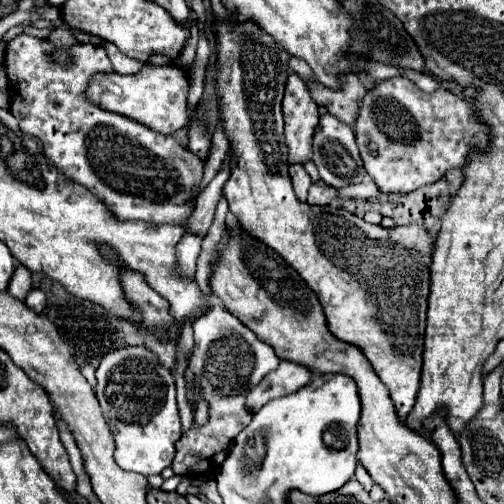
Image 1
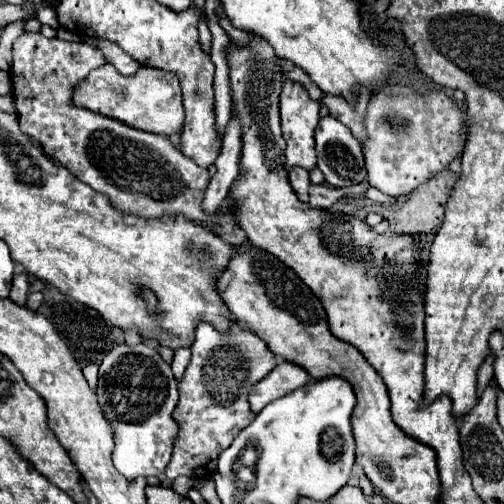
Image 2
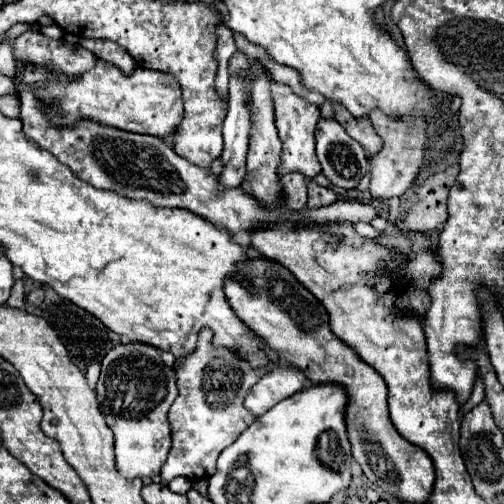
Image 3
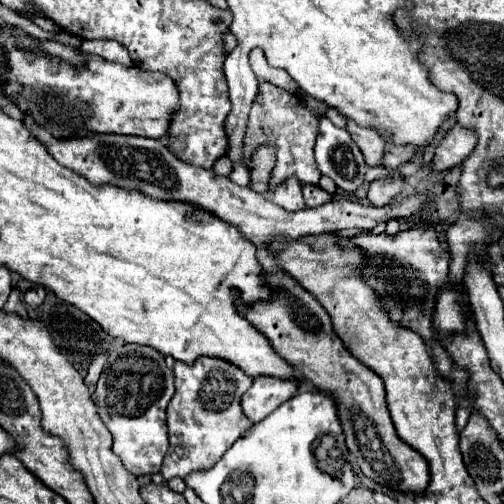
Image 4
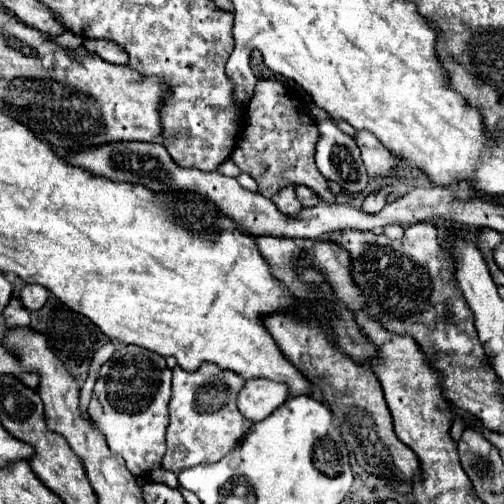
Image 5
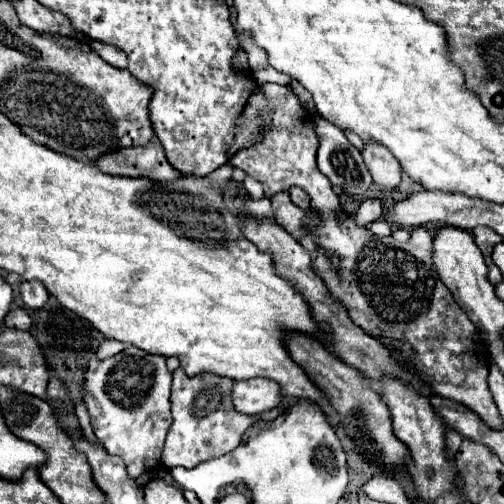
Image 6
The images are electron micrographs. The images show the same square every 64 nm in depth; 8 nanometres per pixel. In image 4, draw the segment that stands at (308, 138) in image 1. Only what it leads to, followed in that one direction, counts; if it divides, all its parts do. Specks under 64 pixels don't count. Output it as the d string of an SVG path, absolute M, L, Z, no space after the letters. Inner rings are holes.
M262 82L258 88L258 96L252 104L250 116L248 116L248 126L246 126L246 136L244 136L244 164L250 166L250 160L254 156L254 152L262 146L262 144L270 144L276 148L276 164L272 168L272 176L270 176L270 186L268 186L268 194L282 184L284 180L288 180L290 176L298 178L302 184L314 184L318 186L320 180L320 170L314 162L314 140L318 136L318 116L312 114L300 100L296 94L290 94L288 90L282 90L270 82Z

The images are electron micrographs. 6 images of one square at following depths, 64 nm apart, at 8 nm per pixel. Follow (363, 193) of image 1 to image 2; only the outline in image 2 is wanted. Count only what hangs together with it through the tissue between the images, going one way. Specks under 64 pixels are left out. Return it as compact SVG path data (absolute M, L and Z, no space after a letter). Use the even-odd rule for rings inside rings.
M371 186L367 188L365 192L365 196L373 200L374 202L377 202L377 203L381 202L381 204L386 206L393 205L396 202L395 197L387 196L382 192L380 192L378 189L372 188Z

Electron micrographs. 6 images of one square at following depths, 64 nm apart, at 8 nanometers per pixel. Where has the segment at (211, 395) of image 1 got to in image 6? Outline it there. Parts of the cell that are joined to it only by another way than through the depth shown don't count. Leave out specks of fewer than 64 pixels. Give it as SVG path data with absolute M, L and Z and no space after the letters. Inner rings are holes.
M182 368L174 372L172 398L170 398L174 422L162 450L162 464L166 468L174 468L174 466L194 468L200 462L228 454L240 444L244 432L254 422L272 421L280 414L278 408L257 416L246 416L236 412L230 400L230 386L232 386L232 380L228 378L218 378L218 376L188 378Z

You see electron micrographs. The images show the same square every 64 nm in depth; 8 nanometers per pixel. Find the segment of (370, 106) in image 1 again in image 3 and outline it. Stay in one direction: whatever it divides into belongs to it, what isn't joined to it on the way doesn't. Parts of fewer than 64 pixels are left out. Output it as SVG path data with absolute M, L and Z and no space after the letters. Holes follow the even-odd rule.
M372 112L372 124L380 138L384 140L384 148L370 160L372 164L372 178L370 178L370 196L374 200L386 200L394 196L402 196L412 182L416 180L418 172L424 168L424 154L428 144L428 130L424 120L390 120L382 112Z

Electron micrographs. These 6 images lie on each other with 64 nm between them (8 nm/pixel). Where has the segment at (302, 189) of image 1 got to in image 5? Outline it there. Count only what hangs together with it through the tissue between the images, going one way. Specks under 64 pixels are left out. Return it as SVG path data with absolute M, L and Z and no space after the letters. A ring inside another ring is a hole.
M288 186L288 188L282 188L280 192L276 192L272 196L272 202L276 204L276 208L288 216L288 218L294 218L296 214L300 214L300 202L296 200L296 192L294 192L294 186Z

